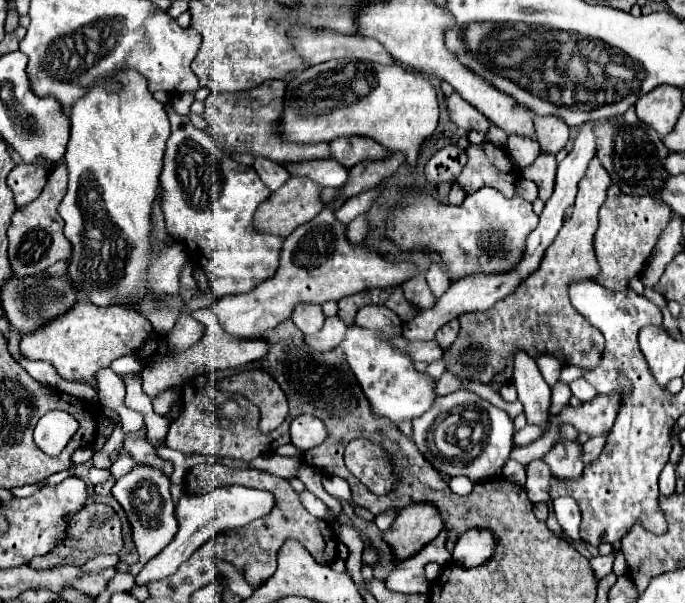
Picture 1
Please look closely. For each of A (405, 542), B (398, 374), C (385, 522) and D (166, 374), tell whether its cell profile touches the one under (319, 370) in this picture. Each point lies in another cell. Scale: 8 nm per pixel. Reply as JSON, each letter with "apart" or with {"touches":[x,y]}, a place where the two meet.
{"A":{"touches":[414,504]},"B":{"touches":[363,390]},"C":{"touches":[387,511]},"D":{"touches":[266,348]}}

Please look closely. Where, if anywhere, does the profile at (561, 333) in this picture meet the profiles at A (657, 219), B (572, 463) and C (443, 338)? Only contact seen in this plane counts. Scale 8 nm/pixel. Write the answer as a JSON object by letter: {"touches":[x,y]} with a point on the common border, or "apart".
{"A":{"touches":[596,258]},"B":"apart","C":{"touches":[456,335]}}

